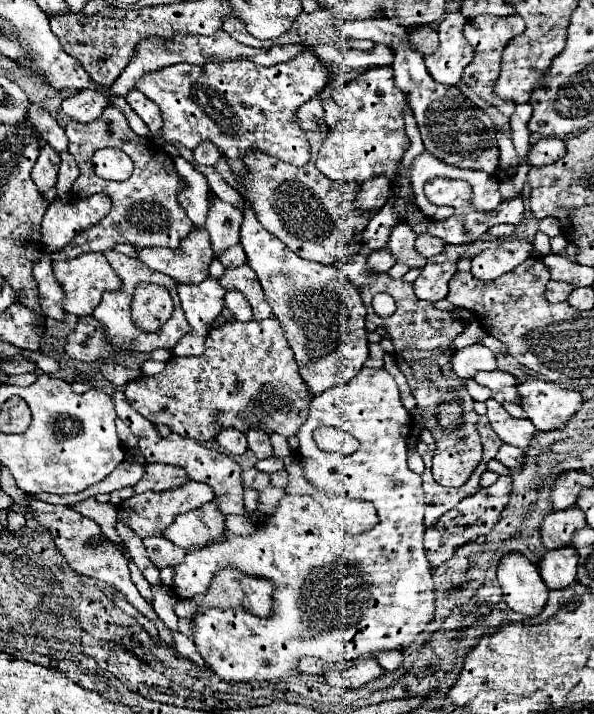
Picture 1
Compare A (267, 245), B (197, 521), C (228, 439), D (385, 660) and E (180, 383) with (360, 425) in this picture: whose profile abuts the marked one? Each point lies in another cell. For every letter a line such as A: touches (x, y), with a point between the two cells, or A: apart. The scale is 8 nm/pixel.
A: touches (340, 384)
B: touches (208, 545)
C: apart
D: touches (386, 649)
E: touches (306, 417)

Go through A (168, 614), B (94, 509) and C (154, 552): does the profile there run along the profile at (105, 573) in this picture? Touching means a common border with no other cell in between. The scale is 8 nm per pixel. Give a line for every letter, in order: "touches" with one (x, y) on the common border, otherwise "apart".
A: touches (159, 618)
B: touches (90, 518)
C: apart

